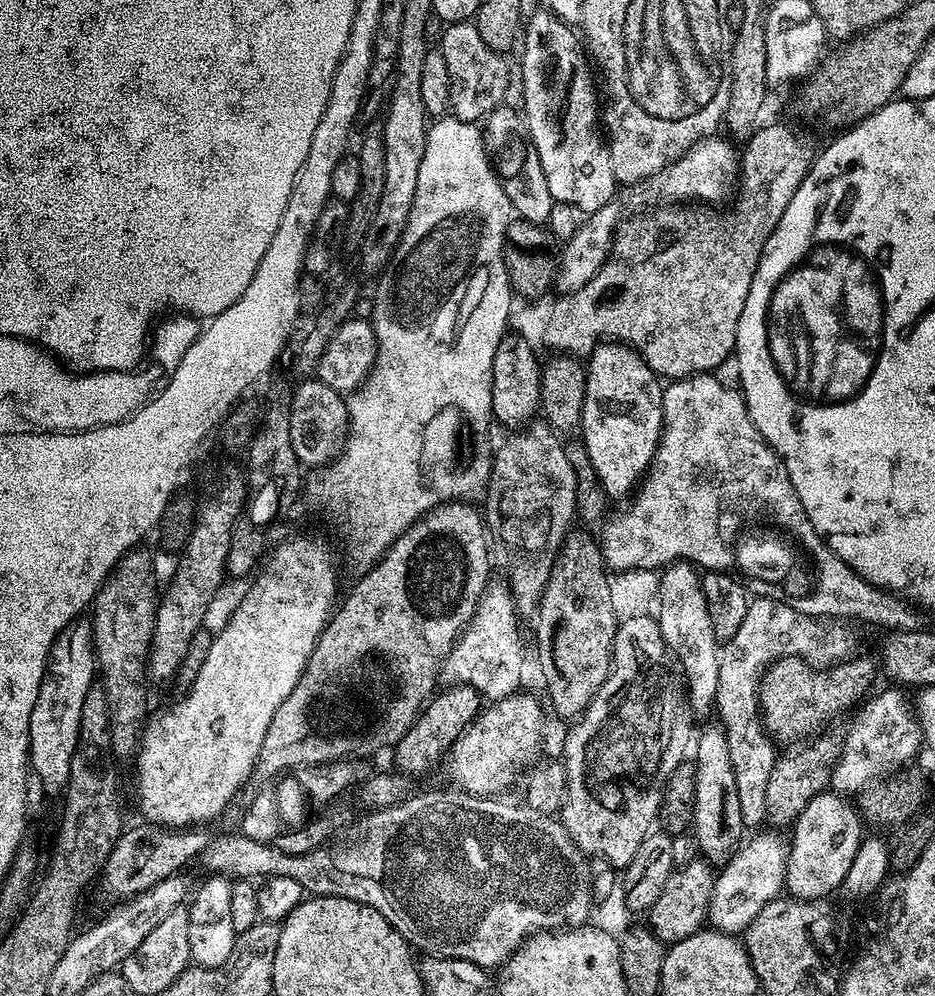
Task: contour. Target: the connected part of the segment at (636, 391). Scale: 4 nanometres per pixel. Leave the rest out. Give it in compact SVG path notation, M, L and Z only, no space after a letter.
M602 342L587 357L584 381L586 398L580 419L584 432L582 443L590 454L604 493L613 501L620 500L643 481L660 445L660 432L664 428L662 380L633 348Z

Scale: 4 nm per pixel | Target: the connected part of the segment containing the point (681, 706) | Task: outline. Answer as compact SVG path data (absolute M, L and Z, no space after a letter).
M652 616L620 620L616 625L612 668L606 682L602 682L602 690L594 694L583 716L567 729L562 763L568 789L558 819L581 852L606 860L617 870L629 867L638 846L647 833L653 831L666 782L680 761L685 759L694 740L694 711L685 679L675 667L672 669L668 665L668 658L670 660L668 646Z

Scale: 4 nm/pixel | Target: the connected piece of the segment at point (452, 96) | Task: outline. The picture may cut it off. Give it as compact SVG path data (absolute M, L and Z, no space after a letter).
M475 23L450 24L443 29L438 50L446 60L450 76L449 109L458 120L480 122L488 117L495 108L504 104L508 85L509 61L501 53L490 50L478 34Z

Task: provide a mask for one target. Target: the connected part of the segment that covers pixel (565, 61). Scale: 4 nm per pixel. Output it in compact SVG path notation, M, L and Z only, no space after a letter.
M542 13L529 15L522 38L525 127L538 150L553 201L568 204L582 214L597 212L613 201L618 185L613 178L608 145L595 125L600 104L596 102L589 61L573 27L549 13Z

